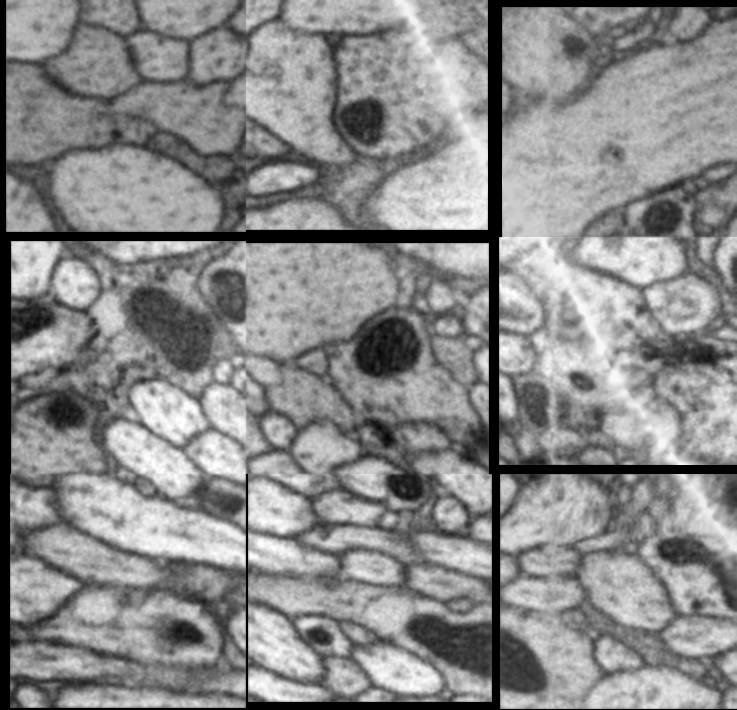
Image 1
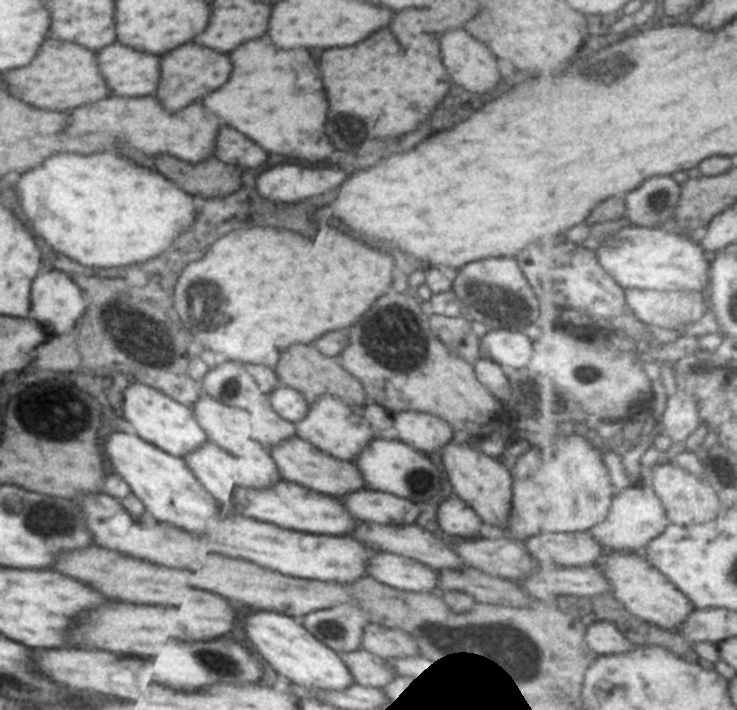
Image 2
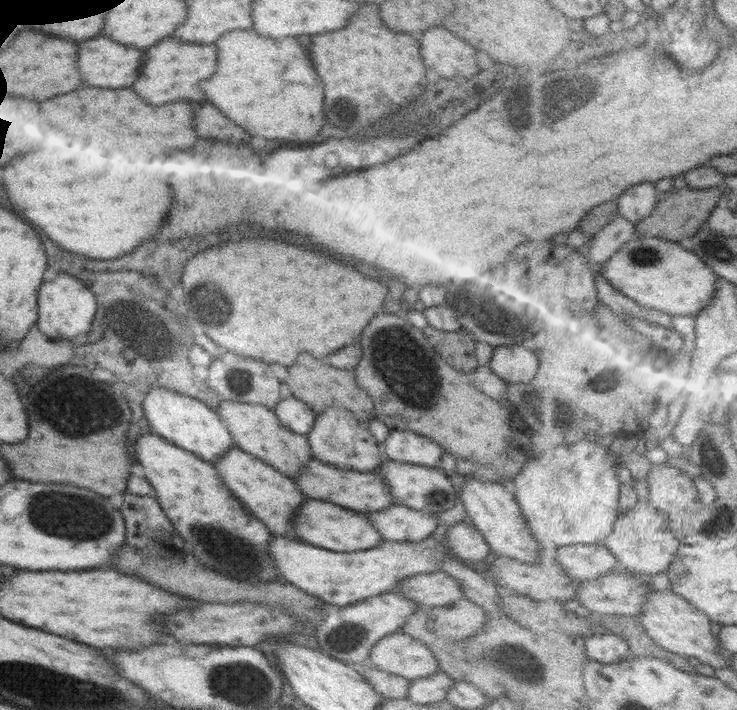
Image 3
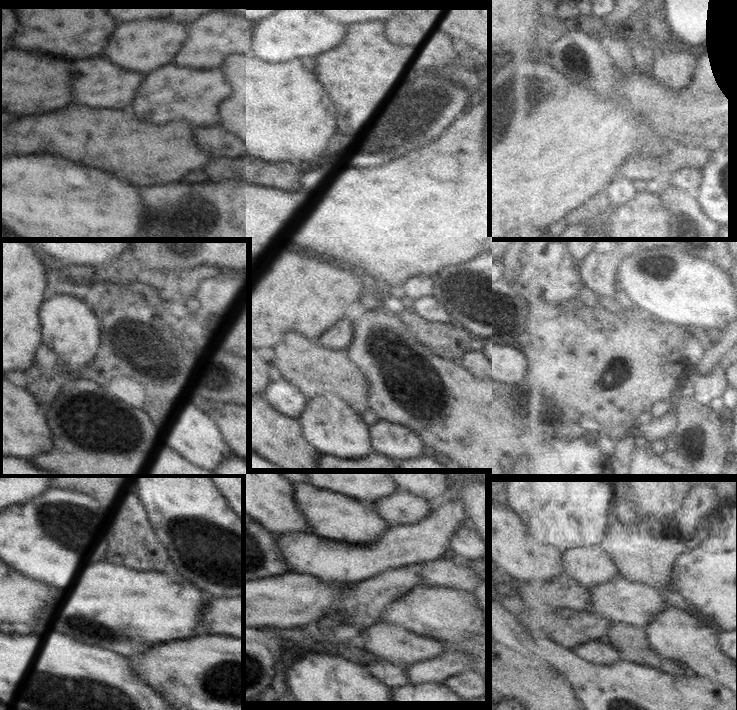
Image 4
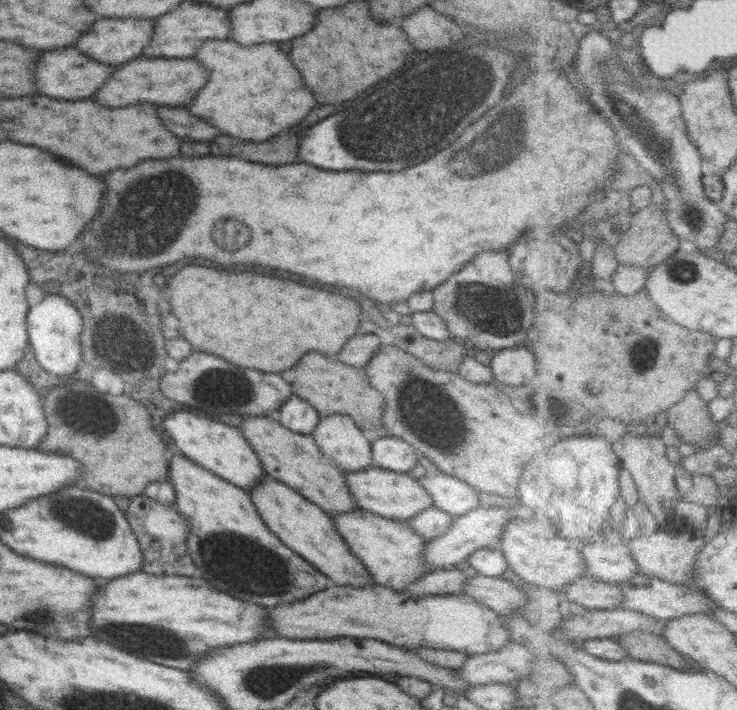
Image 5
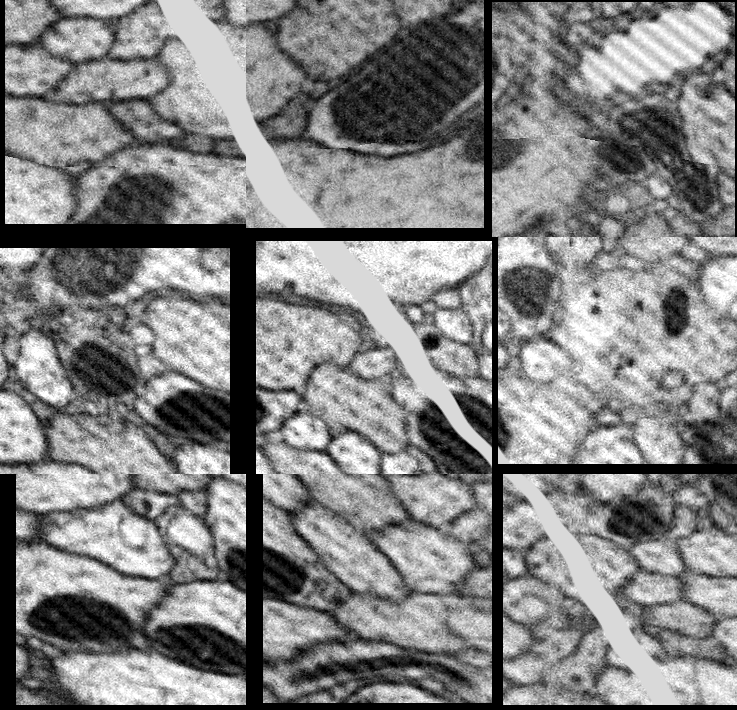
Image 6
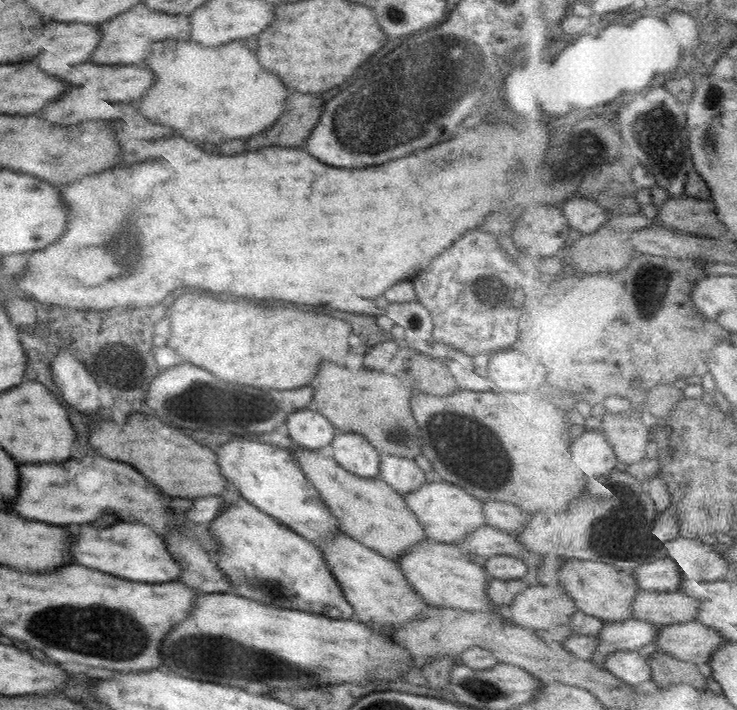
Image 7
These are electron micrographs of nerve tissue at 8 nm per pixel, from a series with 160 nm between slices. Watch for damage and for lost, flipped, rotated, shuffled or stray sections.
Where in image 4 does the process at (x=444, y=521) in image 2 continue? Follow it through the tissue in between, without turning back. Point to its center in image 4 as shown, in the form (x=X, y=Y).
(x=464, y=541)

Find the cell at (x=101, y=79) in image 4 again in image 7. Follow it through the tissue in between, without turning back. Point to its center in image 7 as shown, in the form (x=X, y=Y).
(x=21, y=89)

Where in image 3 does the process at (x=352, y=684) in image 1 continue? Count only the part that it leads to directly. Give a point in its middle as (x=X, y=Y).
(x=389, y=686)

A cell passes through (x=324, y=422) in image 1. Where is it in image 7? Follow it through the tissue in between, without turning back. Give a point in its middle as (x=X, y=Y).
(x=354, y=454)

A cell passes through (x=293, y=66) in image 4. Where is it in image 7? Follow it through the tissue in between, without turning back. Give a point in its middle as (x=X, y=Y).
(x=209, y=94)

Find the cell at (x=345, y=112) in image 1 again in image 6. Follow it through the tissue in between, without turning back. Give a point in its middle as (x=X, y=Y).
(x=335, y=27)

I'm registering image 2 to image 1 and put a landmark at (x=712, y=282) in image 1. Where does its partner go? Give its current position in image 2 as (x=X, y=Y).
(x=711, y=286)

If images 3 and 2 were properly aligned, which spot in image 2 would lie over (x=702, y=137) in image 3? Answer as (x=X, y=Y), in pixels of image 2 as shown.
(x=712, y=129)

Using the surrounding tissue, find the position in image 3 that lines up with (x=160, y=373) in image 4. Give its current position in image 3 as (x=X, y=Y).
(x=146, y=359)

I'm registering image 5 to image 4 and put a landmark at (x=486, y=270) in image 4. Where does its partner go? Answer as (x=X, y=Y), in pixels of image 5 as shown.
(x=488, y=280)

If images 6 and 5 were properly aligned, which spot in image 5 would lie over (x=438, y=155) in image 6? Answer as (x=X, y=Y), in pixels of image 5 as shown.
(x=420, y=174)

